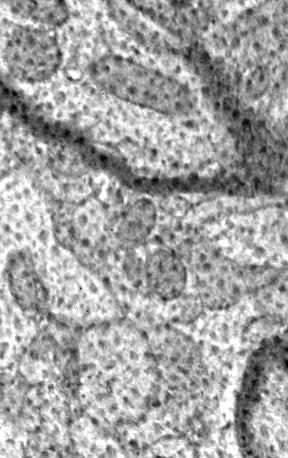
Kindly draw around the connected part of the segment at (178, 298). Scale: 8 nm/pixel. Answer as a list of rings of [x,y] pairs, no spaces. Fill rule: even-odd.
[[[159,239],[103,254],[108,287],[125,319],[144,336],[145,331],[168,326],[172,321],[189,323],[201,313],[203,303],[188,258],[167,248]]]

